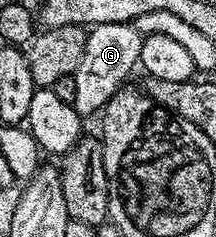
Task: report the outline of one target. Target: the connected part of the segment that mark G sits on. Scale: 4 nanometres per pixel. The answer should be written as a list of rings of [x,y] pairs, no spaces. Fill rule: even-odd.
[[[105,23],[96,25],[87,34],[85,53],[74,72],[77,91],[71,105],[83,119],[88,119],[100,111],[113,99],[113,95],[124,84],[123,81],[139,65],[144,34],[136,31],[131,23]]]

